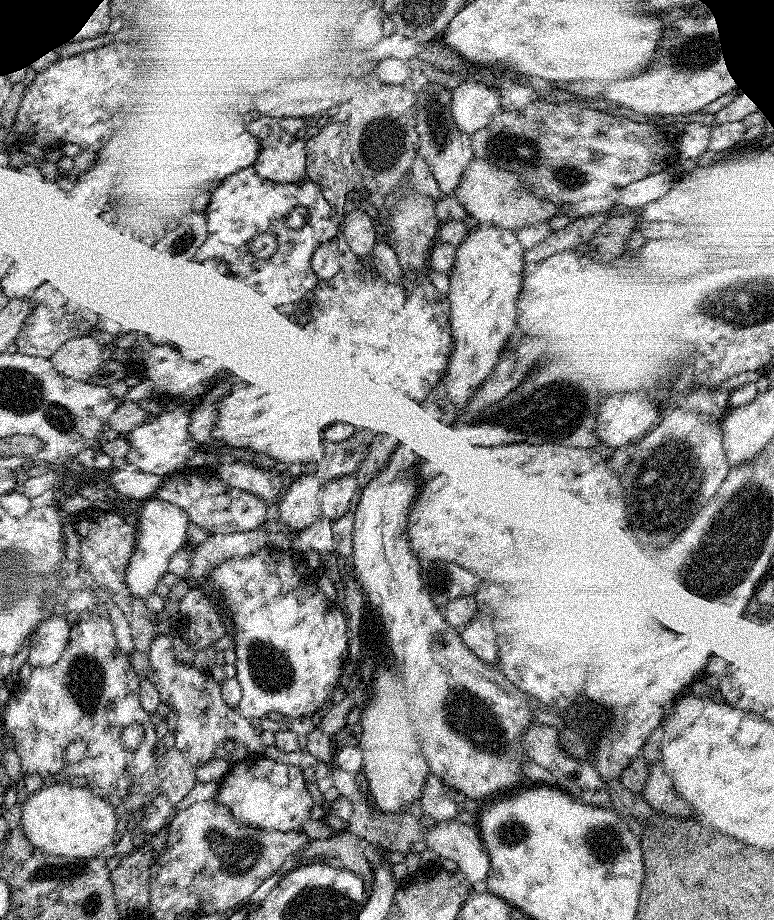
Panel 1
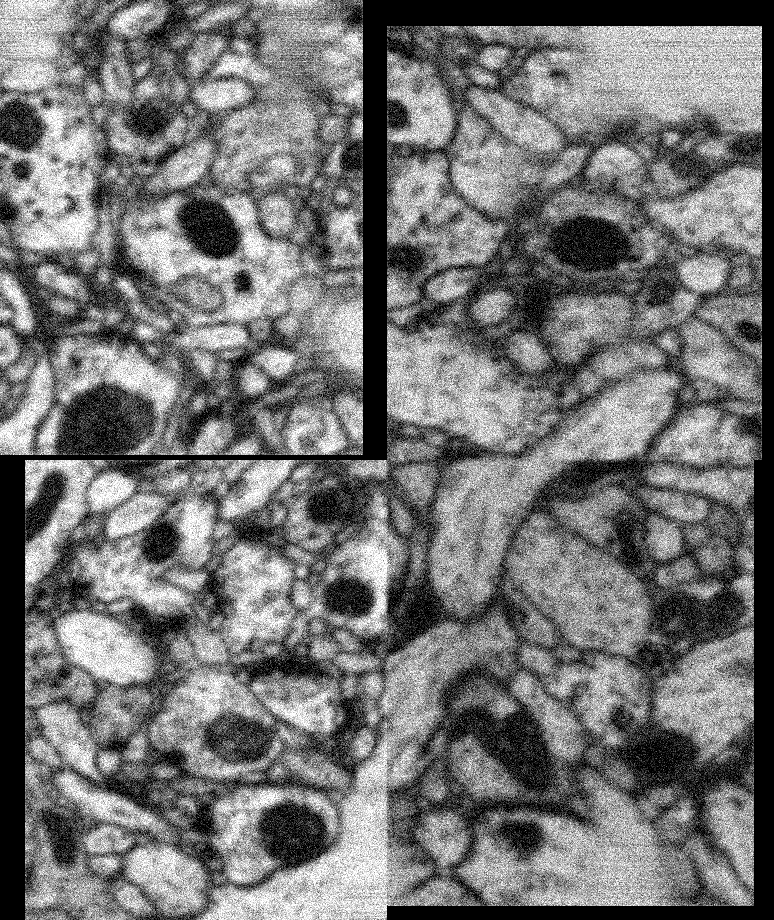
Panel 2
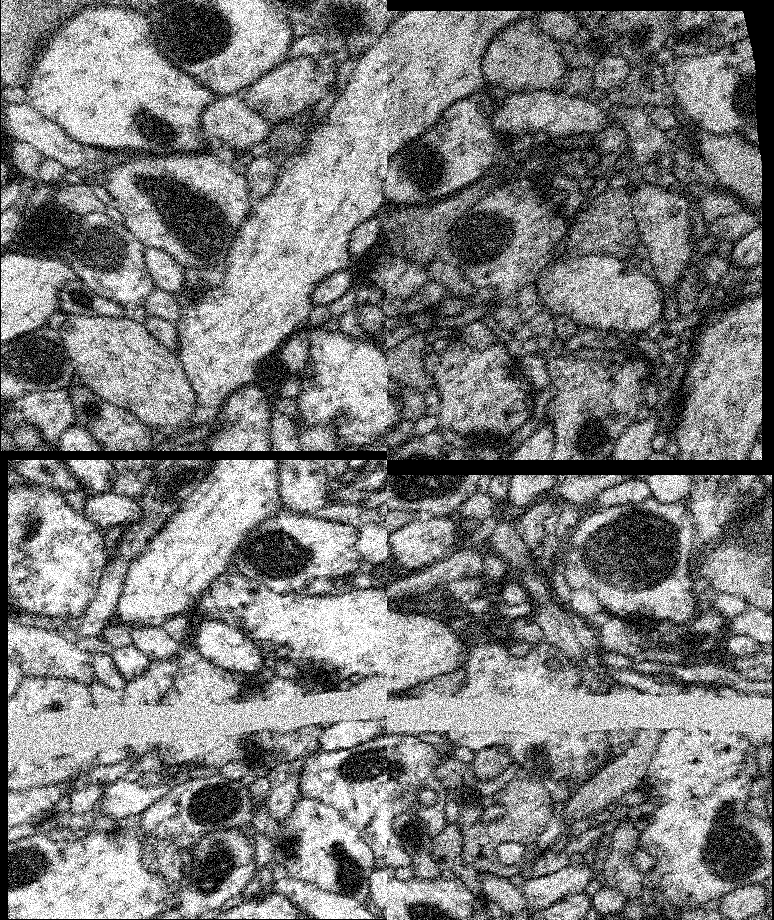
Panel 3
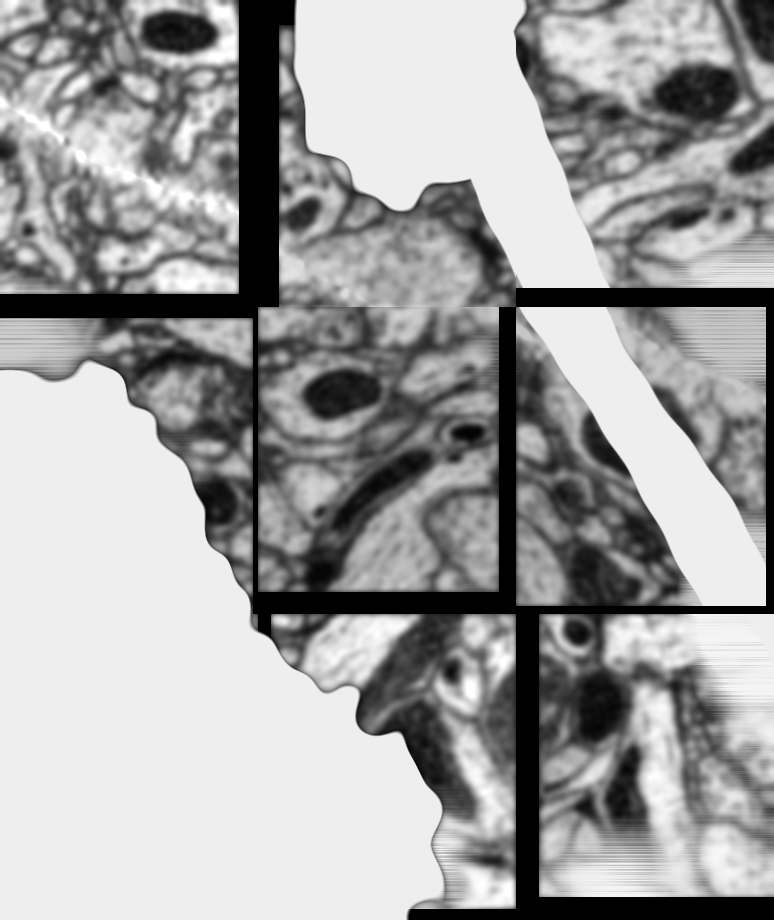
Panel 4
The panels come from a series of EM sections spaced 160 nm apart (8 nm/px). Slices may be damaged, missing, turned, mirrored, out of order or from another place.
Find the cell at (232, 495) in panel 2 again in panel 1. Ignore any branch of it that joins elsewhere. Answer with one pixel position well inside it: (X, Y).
(163, 521)

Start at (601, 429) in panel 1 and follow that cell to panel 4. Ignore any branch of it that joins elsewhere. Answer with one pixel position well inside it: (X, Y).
(531, 440)

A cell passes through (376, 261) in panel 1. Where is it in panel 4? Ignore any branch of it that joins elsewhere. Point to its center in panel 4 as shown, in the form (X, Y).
(400, 311)

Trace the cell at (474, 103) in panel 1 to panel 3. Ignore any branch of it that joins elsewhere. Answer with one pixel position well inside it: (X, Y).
(119, 798)

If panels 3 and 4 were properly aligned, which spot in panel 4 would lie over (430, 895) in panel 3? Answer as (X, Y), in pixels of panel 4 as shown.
(204, 59)

